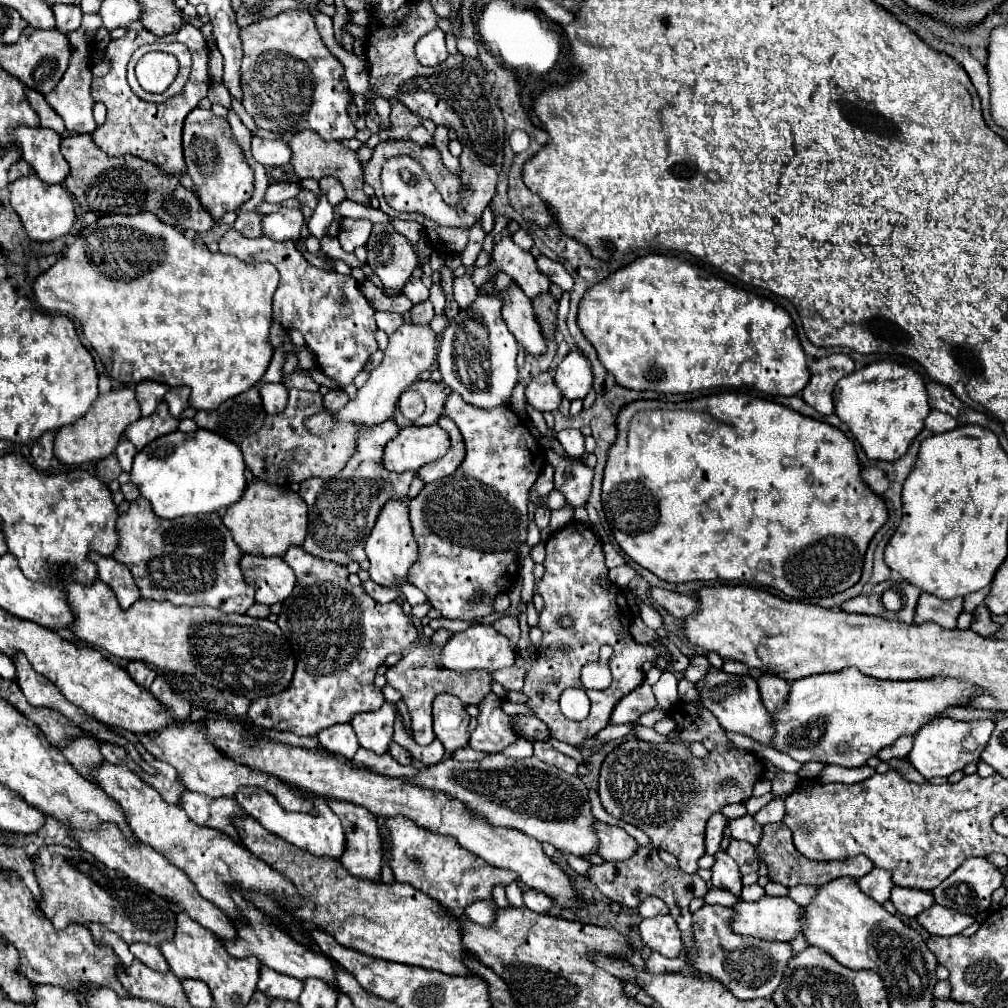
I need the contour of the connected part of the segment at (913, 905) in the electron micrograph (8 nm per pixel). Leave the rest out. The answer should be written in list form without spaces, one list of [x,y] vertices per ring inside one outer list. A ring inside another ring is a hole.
[[[895,886],[891,890],[891,902],[901,914],[915,918],[919,912],[933,904],[933,894],[921,894],[921,890],[905,890],[903,886]]]

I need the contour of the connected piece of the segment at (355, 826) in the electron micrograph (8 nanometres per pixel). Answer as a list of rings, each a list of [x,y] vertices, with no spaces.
[[[343,800],[329,802],[329,808],[341,818],[345,838],[347,838],[347,850],[345,850],[345,854],[341,858],[341,864],[355,878],[369,878],[371,882],[377,882],[381,878],[381,868],[383,868],[383,858],[381,858],[381,850],[379,850],[381,840],[379,840],[377,818],[369,810],[365,810],[363,806],[349,804],[349,802],[343,802]]]

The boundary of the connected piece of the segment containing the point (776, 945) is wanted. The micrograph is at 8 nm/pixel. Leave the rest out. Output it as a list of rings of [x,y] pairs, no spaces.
[[[707,904],[693,914],[693,934],[699,950],[693,966],[703,974],[709,974],[719,980],[739,1000],[771,998],[773,990],[783,978],[783,970],[789,958],[793,956],[791,946],[787,942],[767,942],[759,938],[739,936],[729,928],[731,916],[731,908]]]

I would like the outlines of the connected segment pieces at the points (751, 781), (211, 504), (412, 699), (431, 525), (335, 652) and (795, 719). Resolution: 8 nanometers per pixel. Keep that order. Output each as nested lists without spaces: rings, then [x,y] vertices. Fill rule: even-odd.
[[[677,702],[671,708],[671,718],[677,722],[677,730],[671,736],[679,738],[681,744],[653,744],[653,742],[631,738],[627,742],[623,742],[621,746],[613,748],[601,766],[599,796],[601,796],[603,808],[613,818],[643,830],[657,850],[667,850],[667,852],[675,854],[679,858],[679,868],[683,872],[693,874],[699,868],[697,860],[705,854],[705,824],[707,824],[707,820],[715,812],[719,812],[723,806],[733,804],[733,802],[745,802],[753,794],[757,774],[763,774],[763,762],[755,754],[735,748],[731,742],[727,742],[721,726],[717,726],[717,718],[713,718],[713,714],[709,714],[709,710],[705,710],[703,706],[697,708],[687,702]],[[705,738],[709,738],[717,744],[717,748],[713,752],[709,752],[707,758],[695,758],[683,746],[683,742],[705,740]],[[723,778],[735,778],[735,786],[723,788],[721,786]]]
[[[199,428],[189,434],[177,430],[147,444],[141,452],[137,452],[133,460],[131,482],[137,484],[141,496],[153,504],[153,512],[159,518],[177,518],[185,514],[209,514],[235,504],[247,488],[245,472],[247,472],[247,466],[245,466],[241,448],[235,442],[229,442],[219,434]]]
[[[429,644],[407,650],[395,666],[387,668],[385,678],[387,678],[389,686],[393,686],[395,690],[399,690],[403,694],[403,702],[407,704],[411,720],[413,720],[413,738],[421,746],[431,744],[435,738],[433,718],[431,718],[431,702],[437,694],[449,692],[453,696],[459,696],[461,702],[465,702],[465,704],[477,704],[485,694],[491,692],[489,682],[479,682],[479,676],[469,676],[469,678],[467,676],[445,676],[445,672],[437,666],[435,650]]]
[[[449,392],[443,410],[461,430],[467,454],[451,476],[423,486],[419,496],[409,502],[409,516],[419,544],[419,556],[409,568],[407,580],[427,596],[429,604],[439,610],[443,618],[477,622],[493,614],[493,598],[499,592],[507,592],[519,576],[517,550],[527,540],[529,488],[541,474],[547,460],[545,448],[537,440],[531,440],[527,424],[511,410],[511,406],[481,410],[463,402],[457,392]]]
[[[295,546],[287,550],[283,560],[293,568],[297,584],[295,592],[283,602],[283,612],[279,614],[277,624],[295,652],[297,670],[291,686],[285,692],[269,698],[259,698],[251,704],[247,716],[261,728],[291,730],[299,736],[315,736],[317,732],[333,724],[351,722],[351,718],[359,712],[371,712],[381,708],[385,698],[381,688],[375,688],[373,684],[377,668],[391,652],[401,652],[411,642],[415,642],[417,628],[413,626],[409,616],[405,616],[399,602],[379,604],[363,590],[363,586],[351,586],[345,566],[313,558],[309,552]]]
[[[857,668],[799,678],[789,686],[785,706],[773,716],[773,748],[801,764],[821,762],[857,768],[897,738],[915,734],[933,714],[959,706],[973,692],[973,686],[953,678],[891,682],[865,676]]]

